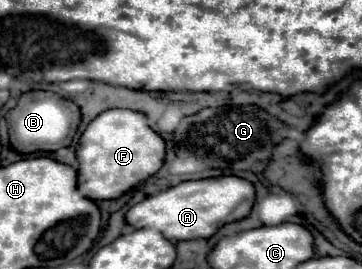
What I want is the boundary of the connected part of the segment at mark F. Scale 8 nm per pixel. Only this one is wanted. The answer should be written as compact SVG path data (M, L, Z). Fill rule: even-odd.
M110 109L100 113L84 131L80 137L78 149L78 191L84 197L90 197L94 201L104 201L104 199L118 199L126 191L142 185L148 177L156 175L160 167L164 165L166 159L166 141L156 133L156 129L148 123L148 117L138 111L128 111L128 109Z

